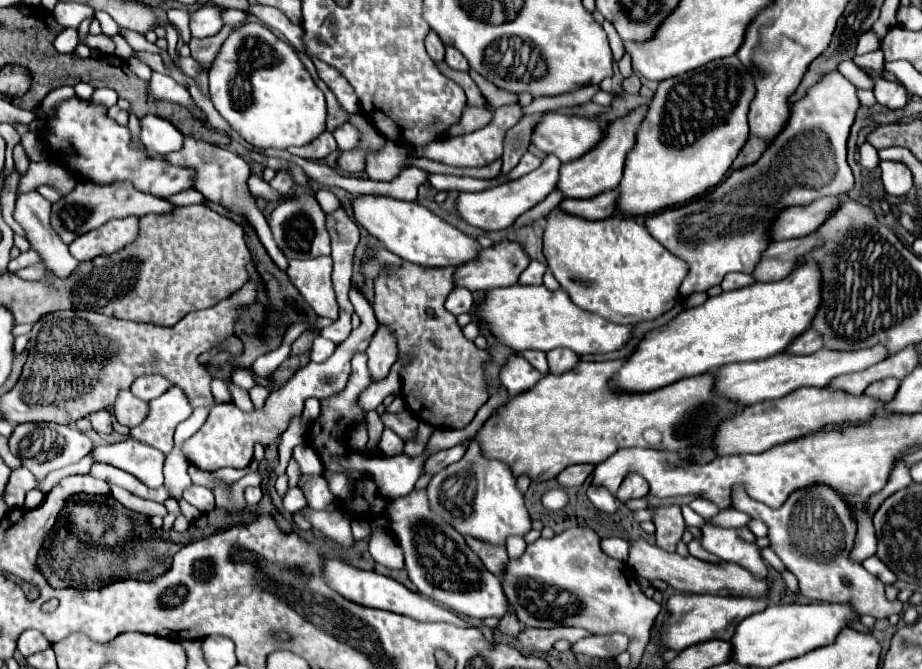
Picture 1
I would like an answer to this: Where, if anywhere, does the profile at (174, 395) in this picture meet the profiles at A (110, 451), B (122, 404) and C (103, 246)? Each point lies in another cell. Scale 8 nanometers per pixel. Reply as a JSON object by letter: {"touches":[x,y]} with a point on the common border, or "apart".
{"A":{"touches":[149,445]},"B":{"touches":[144,419]},"C":"apart"}

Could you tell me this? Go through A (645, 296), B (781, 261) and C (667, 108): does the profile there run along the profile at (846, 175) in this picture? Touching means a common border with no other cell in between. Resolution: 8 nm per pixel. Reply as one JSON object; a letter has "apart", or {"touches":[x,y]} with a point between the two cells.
{"A":{"touches":[670,252]},"B":{"touches":[760,257]},"C":{"touches":[691,200]}}

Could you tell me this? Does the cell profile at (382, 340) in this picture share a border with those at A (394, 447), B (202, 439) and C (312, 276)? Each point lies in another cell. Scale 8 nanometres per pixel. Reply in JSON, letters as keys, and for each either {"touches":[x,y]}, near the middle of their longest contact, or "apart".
{"A":"apart","B":{"touches":[372,338]},"C":"apart"}

